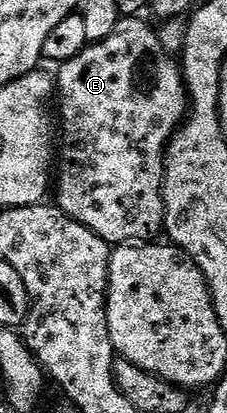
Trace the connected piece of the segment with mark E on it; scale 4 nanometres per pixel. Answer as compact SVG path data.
M137 17L118 18L115 29L105 39L90 42L78 55L71 57L71 61L60 64L55 75L55 111L61 114L59 119L59 146L55 151L55 195L56 206L60 207L64 215L69 215L79 225L91 229L104 243L110 245L133 245L138 241L149 241L162 234L165 225L165 197L163 184L165 182L165 156L167 148L174 135L177 134L187 114L187 92L185 76L181 64L165 52L161 39Z

